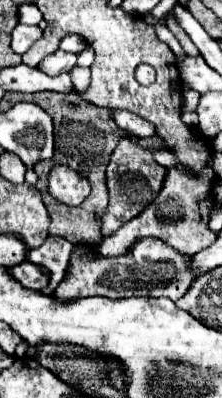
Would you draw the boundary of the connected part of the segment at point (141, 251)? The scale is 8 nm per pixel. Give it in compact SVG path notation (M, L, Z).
M141 239L125 255L115 259L97 257L95 249L89 245L79 245L71 255L71 269L65 279L55 289L55 299L81 299L81 297L169 297L177 301L193 283L193 273L189 269L191 257L179 255L175 249L167 247L159 239Z

